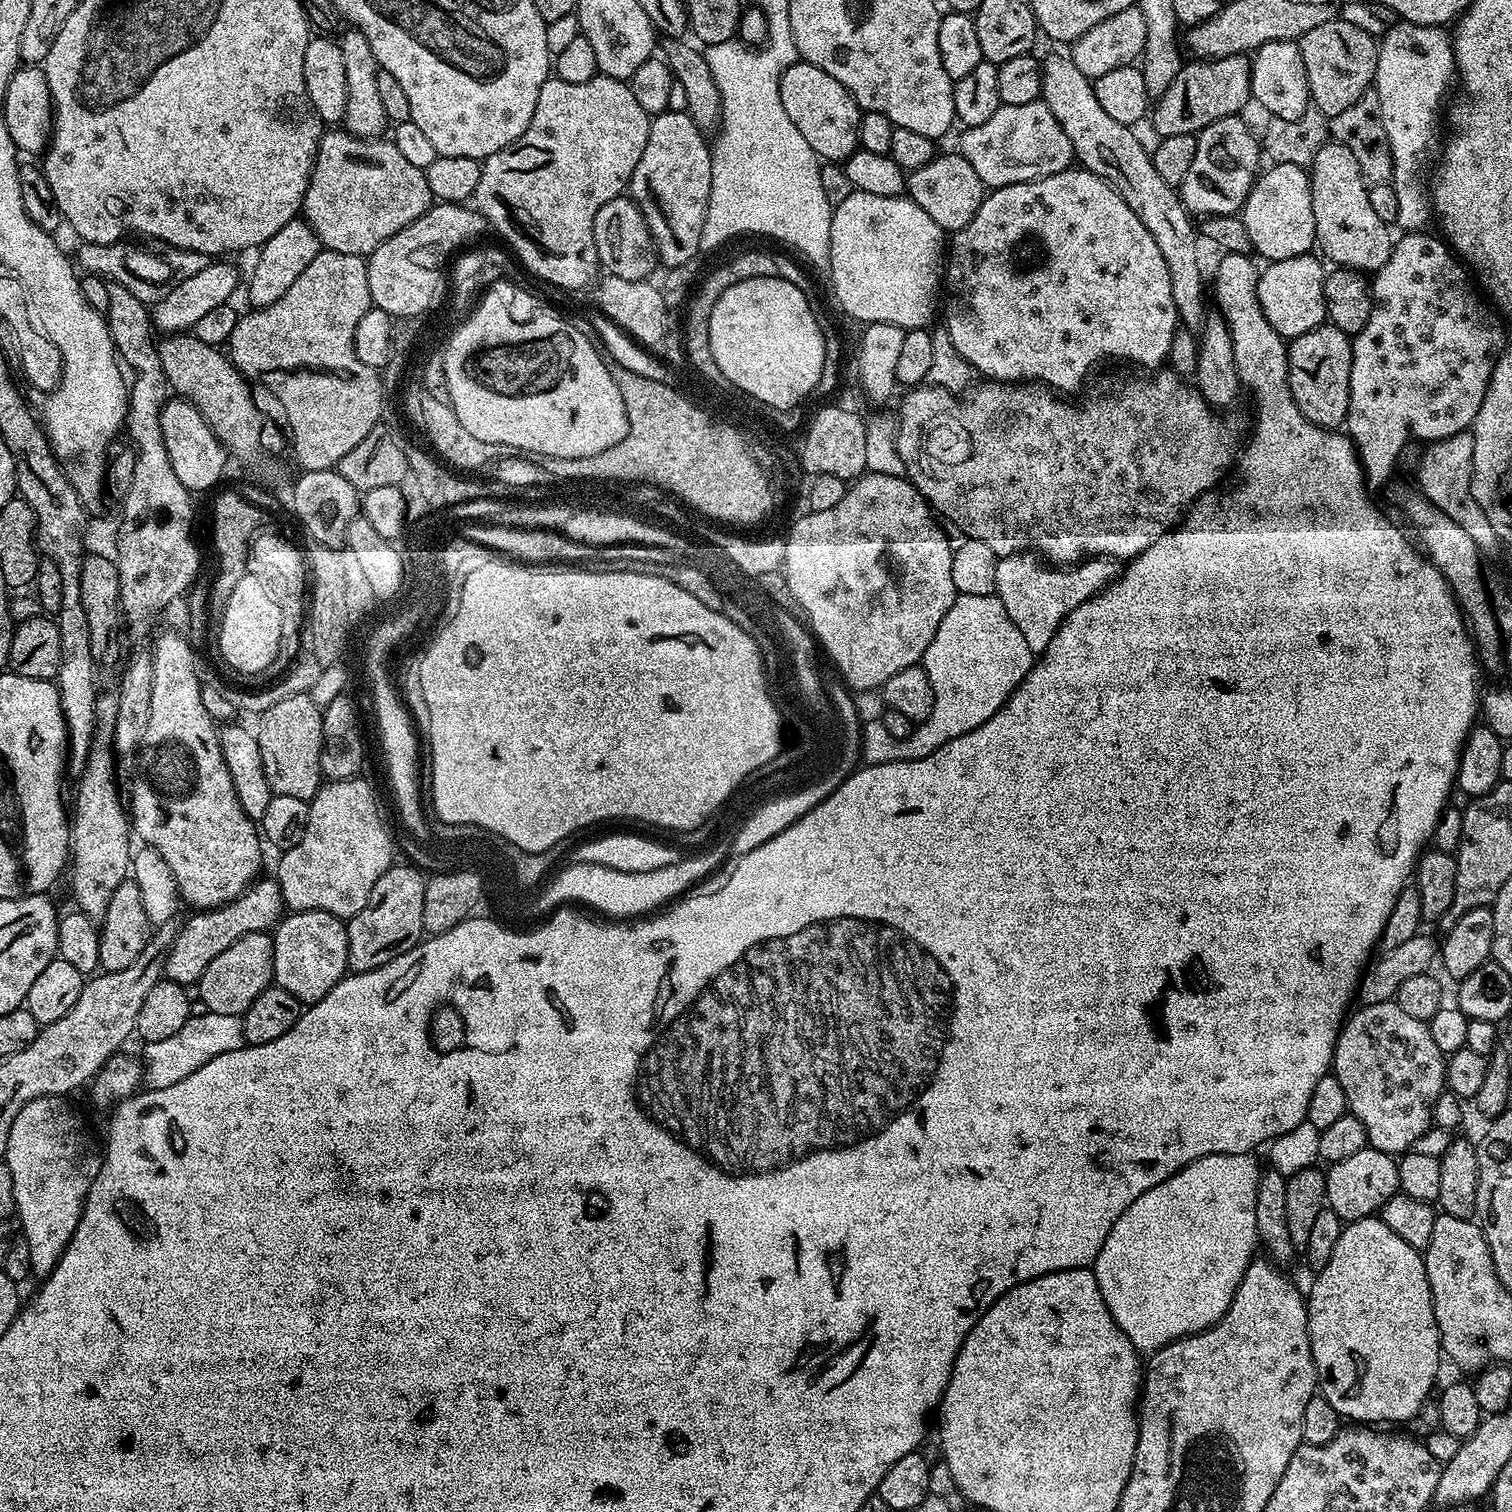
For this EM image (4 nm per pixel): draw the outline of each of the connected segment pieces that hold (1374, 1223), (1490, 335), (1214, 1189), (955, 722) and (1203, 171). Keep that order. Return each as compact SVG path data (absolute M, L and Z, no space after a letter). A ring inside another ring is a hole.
M1367 1216L1361 1220L1351 1221L1345 1227L1344 1233L1334 1246L1334 1254L1330 1254L1330 1262L1326 1262L1322 1271L1315 1273L1314 1279L1316 1281L1313 1282L1312 1289L1307 1289L1306 1303L1310 1350L1314 1354L1319 1395L1324 1396L1326 1402L1330 1402L1330 1406L1334 1406L1334 1410L1338 1410L1340 1417L1348 1422L1359 1422L1364 1426L1380 1426L1383 1420L1389 1420L1392 1424L1400 1424L1403 1420L1415 1421L1420 1415L1423 1404L1430 1399L1437 1387L1436 1375L1440 1372L1440 1360L1442 1361L1440 1331L1434 1318L1432 1291L1421 1249L1410 1246L1410 1242L1404 1241L1403 1238L1398 1238L1398 1234L1394 1234L1394 1230L1386 1226L1386 1222L1382 1222L1376 1216Z
M1412 230L1404 234L1401 240L1399 237L1393 243L1390 258L1374 273L1370 280L1372 296L1370 318L1368 318L1364 328L1352 340L1350 406L1348 407L1346 432L1356 446L1356 455L1360 457L1360 465L1364 467L1367 483L1372 486L1384 484L1391 478L1392 470L1394 471L1397 467L1399 454L1402 453L1402 446L1406 446L1411 440L1433 442L1450 438L1452 435L1471 429L1478 414L1478 406L1482 406L1482 398L1486 398L1486 390L1490 386L1490 378L1496 365L1496 359L1500 357L1500 353L1506 347L1503 328L1505 325L1502 323L1501 317L1489 307L1485 297L1478 291L1469 269L1457 259L1451 247L1439 235L1436 235L1437 237L1427 236L1426 233L1427 231L1424 230Z
M1250 1152L1246 1154L1210 1154L1190 1162L1170 1178L1158 1182L1158 1186L1146 1190L1146 1194L1134 1198L1134 1202L1130 1202L1130 1206L1122 1214L1122 1218L1118 1218L1118 1222L1114 1222L1110 1234L1106 1234L1106 1242L1102 1242L1102 1250L1098 1254L1094 1265L1098 1290L1102 1290L1102 1298L1110 1310L1114 1322L1118 1322L1122 1334L1126 1334L1126 1338L1130 1338L1130 1342L1135 1346L1137 1352L1151 1354L1184 1336L1193 1336L1196 1332L1205 1332L1207 1328L1212 1327L1226 1314L1234 1294L1240 1288L1246 1270L1250 1267L1258 1252L1254 1202L1258 1202L1258 1182L1260 1181L1262 1164L1259 1164L1255 1160L1256 1158Z
M957 595L954 606L946 610L946 618L942 618L934 638L930 638L930 646L926 646L924 651L922 666L930 678L930 686L934 686L934 710L930 710L930 718L919 721L905 740L894 739L893 735L883 728L879 719L874 718L869 724L867 721L861 730L859 759L865 765L885 764L895 760L917 760L934 754L938 746L946 746L946 742L962 738L962 734L970 734L970 730L994 718L994 714L998 714L998 710L1012 697L1013 690L1026 678L1033 663L1034 653L1030 646L1026 646L1022 630L1018 630L1018 626L1010 622L1010 614L1006 614L1006 606L1002 606L997 596Z
M1239 115L1227 116L1210 126L1206 126L1196 136L1194 162L1186 178L1178 186L1180 200L1189 213L1197 217L1230 216L1243 209L1261 171L1262 144L1252 137L1248 124Z

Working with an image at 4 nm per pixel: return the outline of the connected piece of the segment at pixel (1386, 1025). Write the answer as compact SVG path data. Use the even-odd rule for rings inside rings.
M1395 999L1365 1004L1357 1009L1357 1012L1355 1009L1345 1019L1341 1027L1336 1049L1332 1051L1331 1071L1338 1082L1342 1082L1342 1090L1346 1090L1349 1113L1366 1126L1369 1145L1388 1155L1398 1156L1400 1152L1408 1152L1416 1140L1432 1126L1434 1102L1446 1090L1446 1056L1435 1045L1429 1025L1418 1018L1410 1018L1410 1014L1406 1014L1406 1010L1402 1010Z

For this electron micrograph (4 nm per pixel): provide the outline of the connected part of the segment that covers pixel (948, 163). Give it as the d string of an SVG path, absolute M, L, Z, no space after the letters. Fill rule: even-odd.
M937 154L929 164L907 173L906 192L913 202L926 210L926 214L930 214L930 218L934 218L934 222L938 222L938 226L948 234L962 230L972 221L986 195L982 178L978 178L974 166L970 166L970 162L966 162L966 158L959 154Z

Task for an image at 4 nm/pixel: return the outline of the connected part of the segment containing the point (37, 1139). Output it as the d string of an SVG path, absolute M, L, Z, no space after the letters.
M32 1096L14 1118L3 1156L14 1182L19 1231L26 1238L26 1246L30 1246L30 1266L36 1278L51 1274L70 1238L74 1238L74 1230L84 1213L84 1200L102 1159L92 1145L92 1136L83 1118L68 1102L63 1096Z

